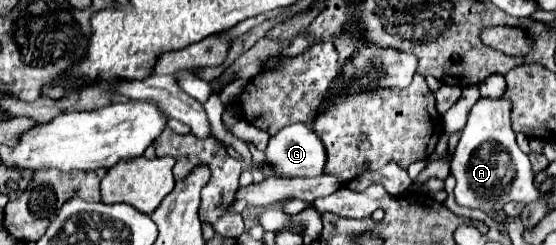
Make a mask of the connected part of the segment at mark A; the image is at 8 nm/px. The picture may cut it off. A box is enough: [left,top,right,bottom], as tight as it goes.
[450,96,540,212]

